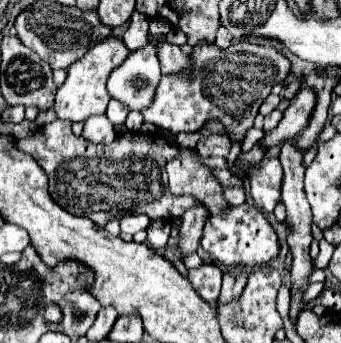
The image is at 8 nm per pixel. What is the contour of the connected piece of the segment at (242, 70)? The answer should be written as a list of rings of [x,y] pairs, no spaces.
[[[235,41],[225,51],[221,51],[215,43],[201,43],[193,47],[191,55],[191,77],[161,75],[159,89],[155,89],[155,101],[143,109],[143,119],[147,123],[153,123],[171,133],[197,133],[207,125],[209,119],[213,119],[225,127],[231,143],[243,141],[273,85],[283,83],[291,71],[289,59],[285,59],[277,49],[253,45],[247,41]]]

